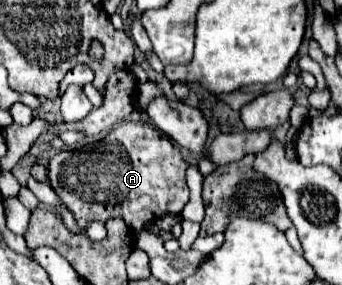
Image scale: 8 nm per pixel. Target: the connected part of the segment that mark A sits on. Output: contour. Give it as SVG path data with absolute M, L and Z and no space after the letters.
M124 121L102 141L58 153L50 161L48 181L72 211L82 233L90 221L106 223L114 215L126 219L130 229L142 231L144 225L154 223L168 211L182 213L190 193L184 171L186 161L180 149L160 129L144 121Z

